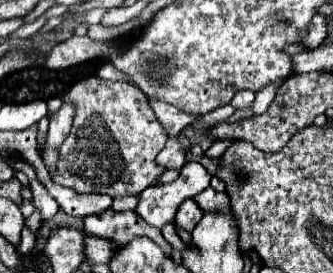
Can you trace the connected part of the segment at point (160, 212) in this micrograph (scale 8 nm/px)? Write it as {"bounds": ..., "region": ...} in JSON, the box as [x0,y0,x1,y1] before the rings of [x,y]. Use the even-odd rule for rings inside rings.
{"bounds":[137,162,211,228],"region":[[[187,162],[171,184],[151,186],[141,192],[137,214],[151,226],[163,228],[177,214],[183,200],[193,198],[211,184],[209,170],[199,162]]]}

